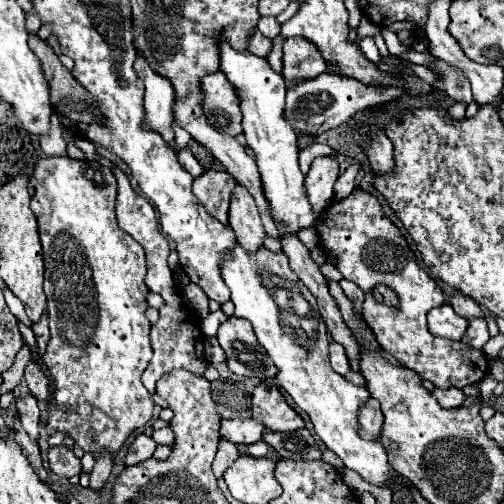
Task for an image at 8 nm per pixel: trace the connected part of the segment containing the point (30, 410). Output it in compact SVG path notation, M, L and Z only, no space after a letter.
M22 394L16 398L16 408L20 414L22 428L36 440L38 428L40 428L40 410L38 410L36 398L32 394Z

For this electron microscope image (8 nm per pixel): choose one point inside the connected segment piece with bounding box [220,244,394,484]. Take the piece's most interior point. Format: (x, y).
(285, 316)

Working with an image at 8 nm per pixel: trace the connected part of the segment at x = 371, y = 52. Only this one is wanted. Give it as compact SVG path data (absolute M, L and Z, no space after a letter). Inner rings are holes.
M367 36L361 39L360 49L363 54L372 62L379 63L381 61L381 56L377 46L375 45L374 38Z

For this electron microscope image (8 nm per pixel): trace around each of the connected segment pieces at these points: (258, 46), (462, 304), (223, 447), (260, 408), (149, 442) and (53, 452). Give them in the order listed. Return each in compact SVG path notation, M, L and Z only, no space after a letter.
M256 30L256 34L250 38L248 50L252 50L252 54L256 54L256 56L260 56L260 58L266 58L266 56L270 54L270 50L272 50L272 40L266 38L266 36L262 36L262 34Z
M456 290L456 292L452 294L450 304L452 304L452 308L454 308L456 314L460 314L460 316L464 316L464 318L468 318L468 320L470 320L470 318L476 318L476 316L484 316L482 308L480 308L470 296L462 294L460 290Z
M220 440L218 452L216 452L216 458L214 458L214 476L220 480L222 474L226 472L226 468L230 468L232 462L238 456L240 456L240 452L238 452L238 446L236 444L226 442L226 440Z
M260 382L252 392L252 418L272 432L292 432L304 426L304 420L290 408L272 382Z
M140 434L140 436L132 442L132 446L130 446L128 454L126 454L126 466L134 466L134 464L140 464L140 462L152 458L154 450L156 450L156 442L154 442L150 436Z
M64 446L50 448L48 464L50 464L50 470L60 478L72 478L72 476L80 474L80 470L82 470L80 460L74 456L74 452Z

